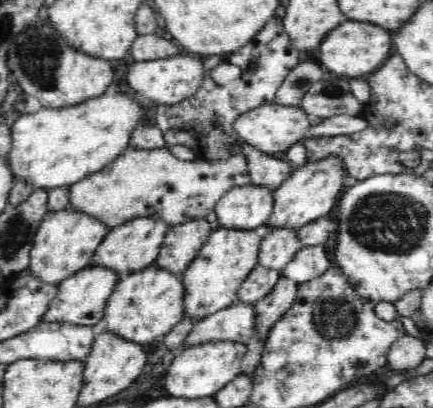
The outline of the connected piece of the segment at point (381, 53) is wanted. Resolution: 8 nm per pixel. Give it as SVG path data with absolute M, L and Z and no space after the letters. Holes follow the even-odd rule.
M346 21L346 23L338 25L334 31L330 31L326 35L326 39L319 46L315 59L322 63L321 66L325 70L330 69L332 74L364 79L374 73L378 67L382 67L382 63L390 55L390 49L392 49L392 37L390 37L390 33L386 29L370 25L370 23ZM366 49L370 49L370 51L366 51Z

